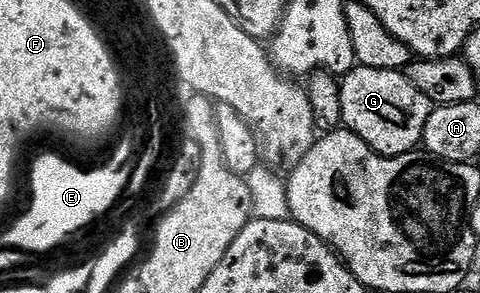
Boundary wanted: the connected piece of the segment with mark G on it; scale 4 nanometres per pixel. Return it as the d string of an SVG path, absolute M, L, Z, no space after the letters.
M356 66L342 77L339 88L339 112L343 115L342 127L348 132L357 134L373 151L382 156L400 156L406 152L416 151L420 147L425 122L429 122L429 114L433 107L431 100L402 71L377 70Z

